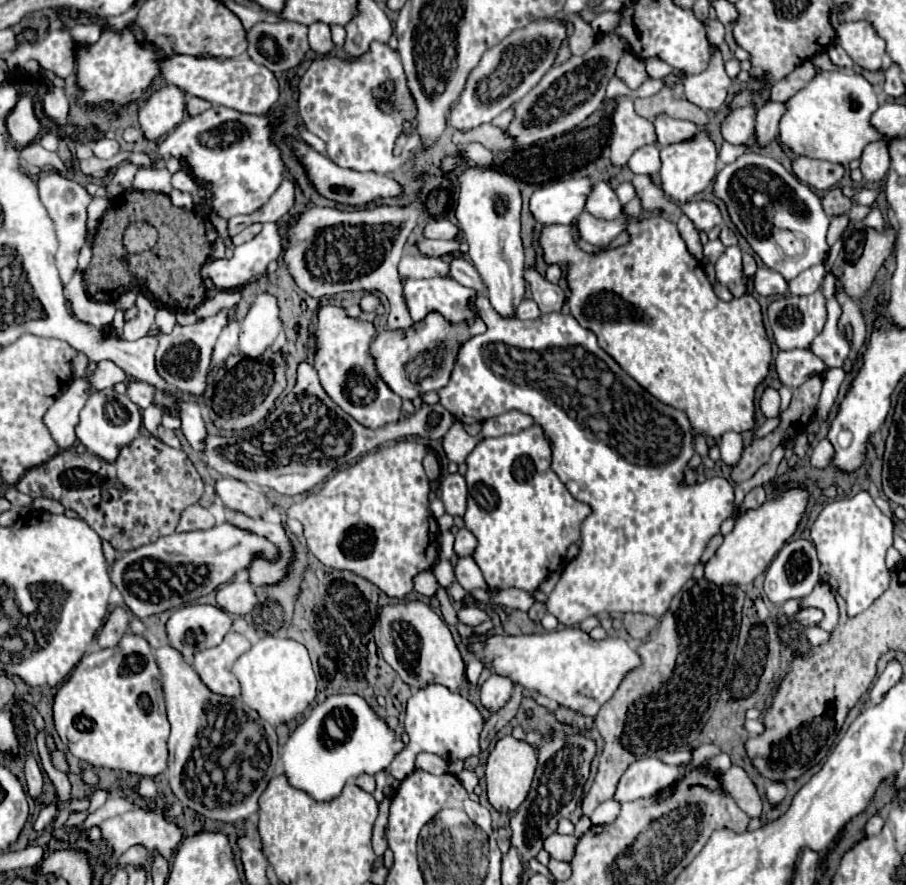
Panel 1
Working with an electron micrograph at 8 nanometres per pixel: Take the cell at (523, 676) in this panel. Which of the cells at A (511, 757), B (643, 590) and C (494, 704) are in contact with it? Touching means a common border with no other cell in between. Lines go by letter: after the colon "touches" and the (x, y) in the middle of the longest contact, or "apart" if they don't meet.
A: apart
B: touches (569, 625)
C: touches (503, 677)

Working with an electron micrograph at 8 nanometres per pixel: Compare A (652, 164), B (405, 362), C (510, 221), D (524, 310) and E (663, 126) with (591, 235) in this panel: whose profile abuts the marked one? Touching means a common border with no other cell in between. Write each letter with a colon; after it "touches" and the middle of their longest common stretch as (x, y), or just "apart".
A: apart
B: apart
C: apart
D: apart
E: apart

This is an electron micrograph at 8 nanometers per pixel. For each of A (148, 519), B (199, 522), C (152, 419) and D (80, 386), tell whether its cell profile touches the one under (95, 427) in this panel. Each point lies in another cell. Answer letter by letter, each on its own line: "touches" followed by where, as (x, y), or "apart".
A: touches (120, 451)
B: apart
C: touches (142, 419)
D: touches (79, 414)

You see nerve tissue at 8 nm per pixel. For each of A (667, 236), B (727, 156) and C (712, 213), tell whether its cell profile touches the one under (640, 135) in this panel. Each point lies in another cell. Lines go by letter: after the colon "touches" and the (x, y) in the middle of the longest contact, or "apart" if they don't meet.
A: apart
B: apart
C: apart

